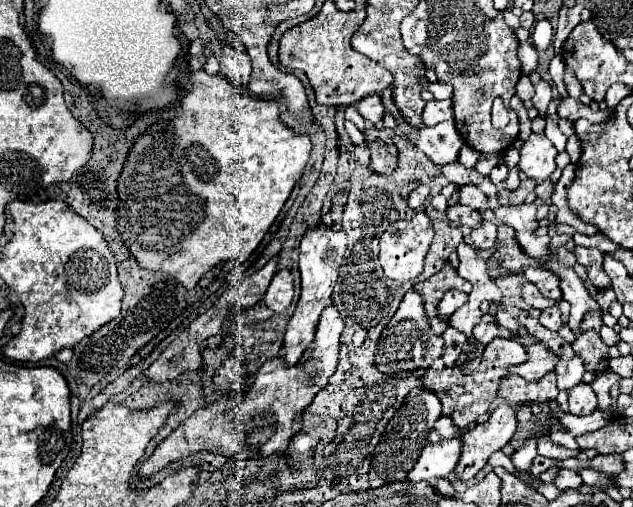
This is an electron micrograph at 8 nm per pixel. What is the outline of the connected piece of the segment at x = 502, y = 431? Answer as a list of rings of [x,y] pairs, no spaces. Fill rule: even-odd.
[[[500,404],[486,422],[470,428],[462,436],[462,456],[456,466],[460,480],[470,480],[486,464],[490,454],[502,450],[516,434],[514,408]]]

